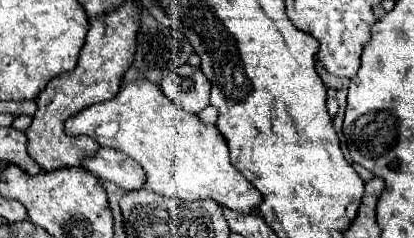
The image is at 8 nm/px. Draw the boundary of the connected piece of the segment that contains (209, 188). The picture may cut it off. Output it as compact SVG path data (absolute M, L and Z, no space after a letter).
M149 79L123 81L117 97L79 111L65 121L69 137L87 135L101 145L111 147L135 159L147 173L147 185L165 197L185 201L213 199L235 211L251 211L259 205L261 193L229 161L225 137L215 125L205 125L195 113L169 101Z

